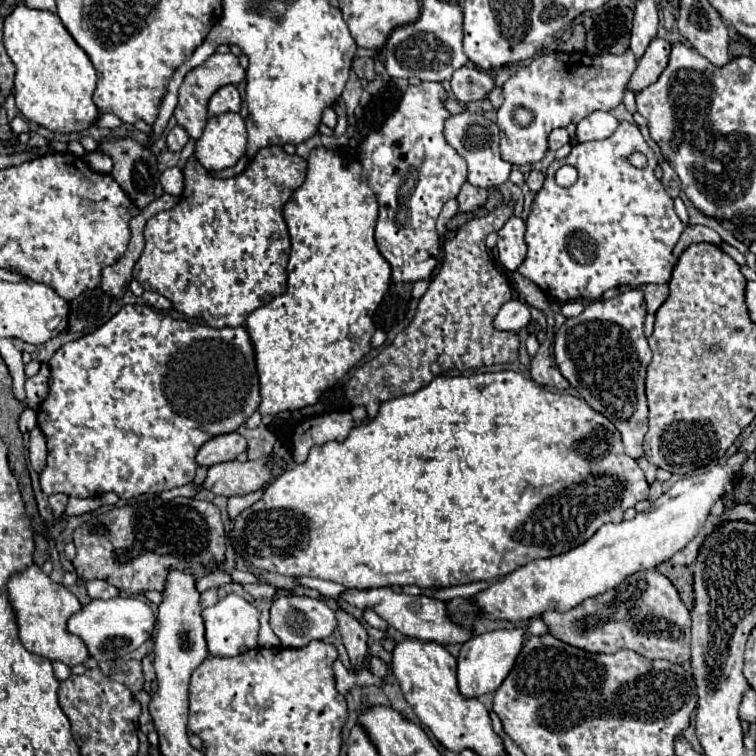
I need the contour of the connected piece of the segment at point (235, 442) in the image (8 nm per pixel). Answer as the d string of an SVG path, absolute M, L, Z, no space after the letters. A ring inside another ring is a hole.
M237 432L215 436L201 446L201 450L197 454L197 466L209 468L219 462L231 462L237 458L237 454L241 454L245 450L247 450L247 442Z

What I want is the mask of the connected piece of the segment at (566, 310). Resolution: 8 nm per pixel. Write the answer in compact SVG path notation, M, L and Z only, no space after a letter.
M579 300L572 302L565 302L561 308L561 314L565 316L565 318L571 318L577 316L577 314L581 314L583 312L583 304Z

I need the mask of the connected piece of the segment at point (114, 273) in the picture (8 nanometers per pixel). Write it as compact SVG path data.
M163 194L161 198L153 200L149 206L145 206L137 216L131 218L129 226L131 226L131 242L127 246L127 252L111 266L107 266L103 272L101 272L101 288L113 296L113 298L121 298L131 282L131 272L133 272L133 266L137 262L137 258L141 256L143 252L143 246L145 246L145 240L143 240L143 228L145 228L145 222L161 212L161 210L169 210L177 204L177 198L175 196L169 196L169 194Z

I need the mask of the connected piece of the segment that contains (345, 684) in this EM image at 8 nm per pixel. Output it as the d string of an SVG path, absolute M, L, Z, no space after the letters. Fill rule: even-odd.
M339 660L333 662L333 672L335 672L337 690L339 690L341 694L347 694L347 692L355 686L355 676L353 676L353 674L351 674Z

